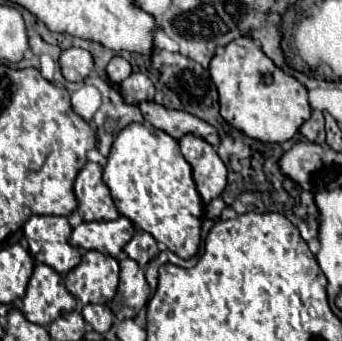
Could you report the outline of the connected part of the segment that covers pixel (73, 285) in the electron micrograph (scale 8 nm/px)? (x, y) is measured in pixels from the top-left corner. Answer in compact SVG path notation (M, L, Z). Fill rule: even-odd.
M87 251L81 263L65 275L65 287L77 299L87 303L109 303L117 293L119 262L99 251Z

